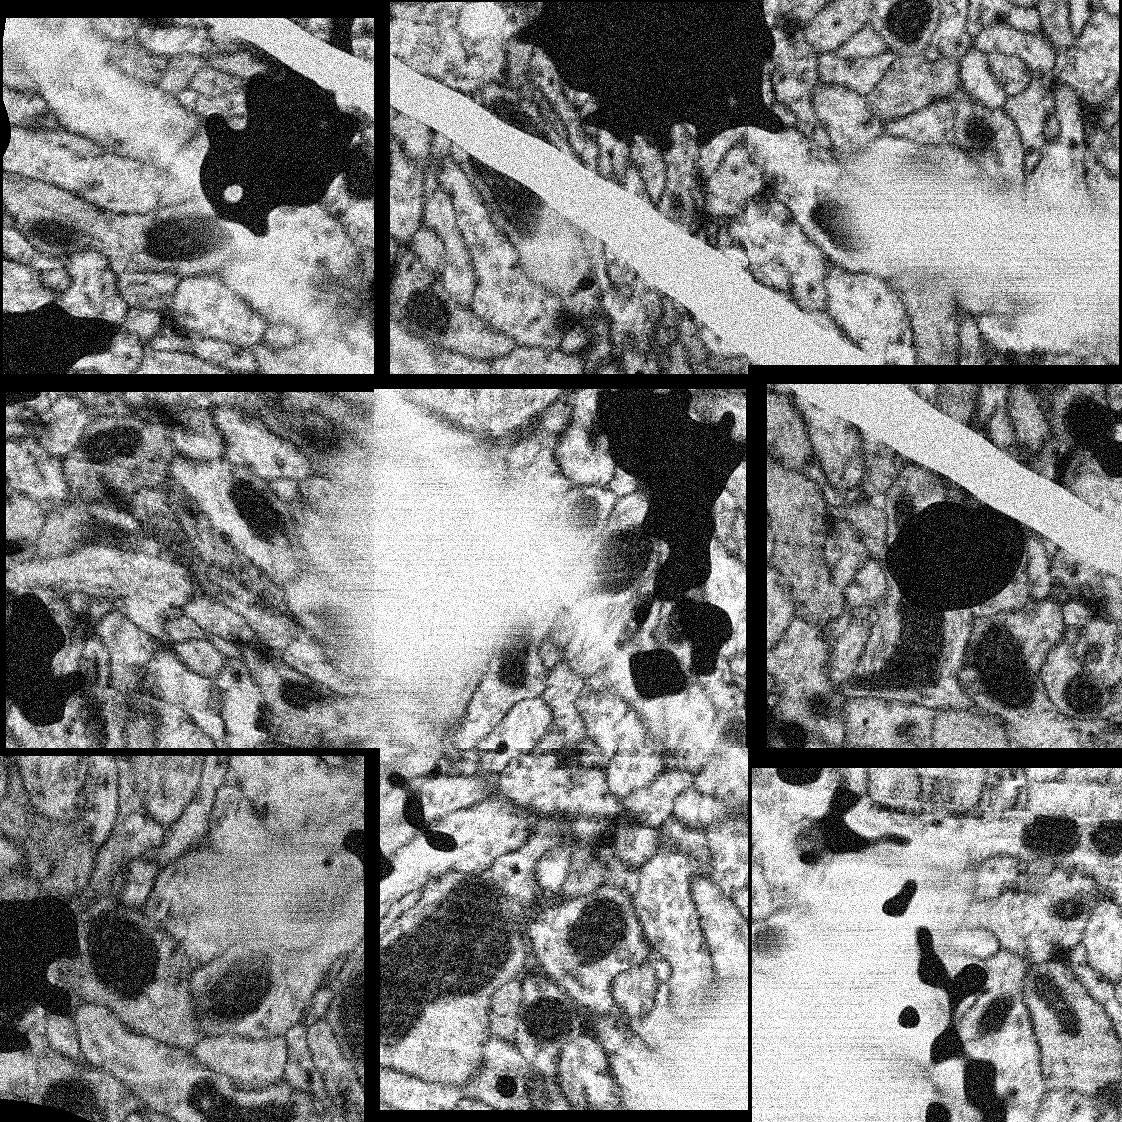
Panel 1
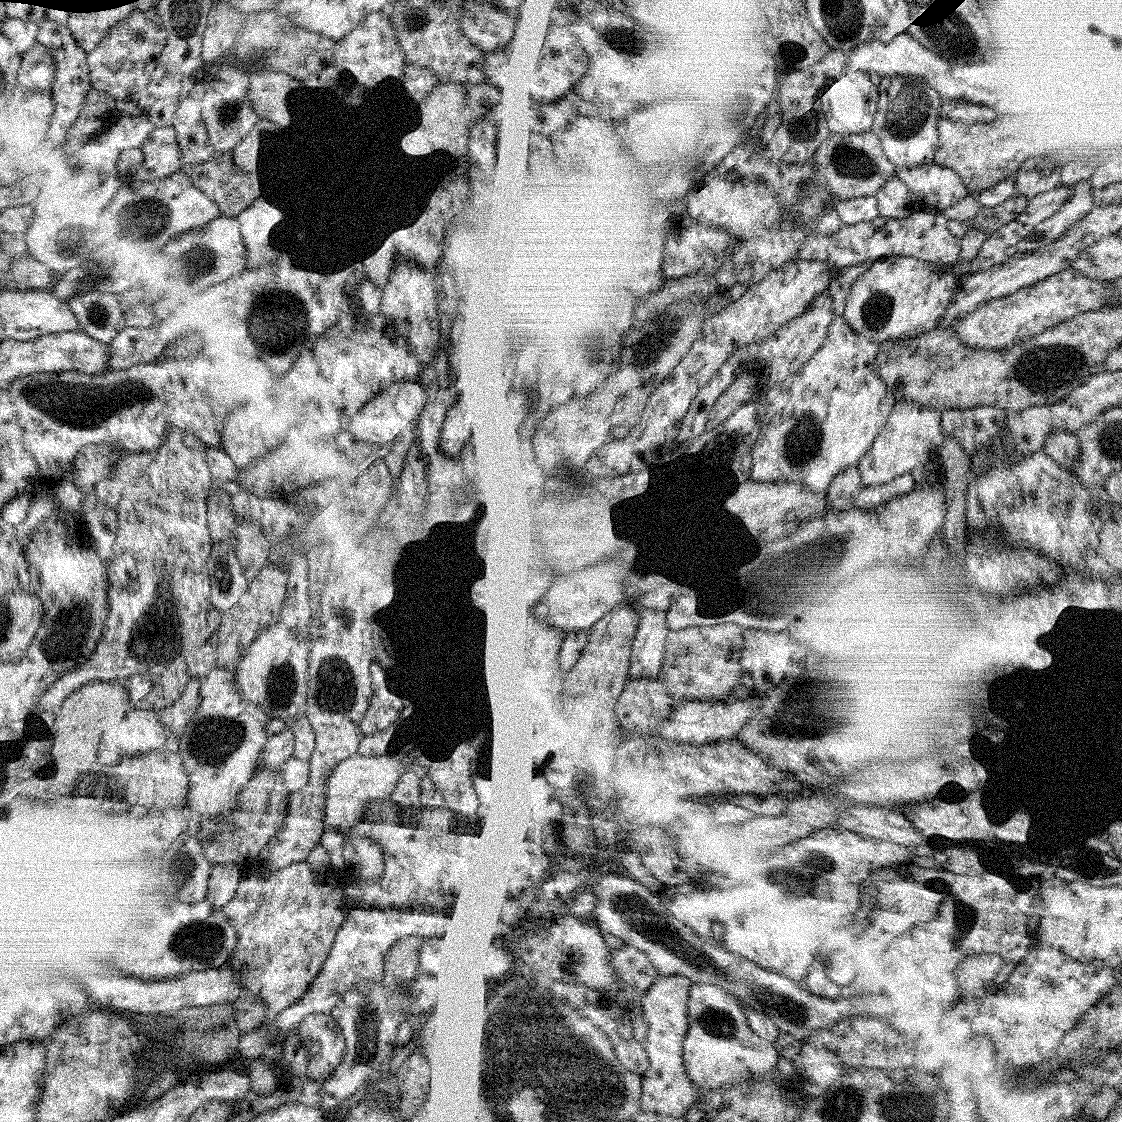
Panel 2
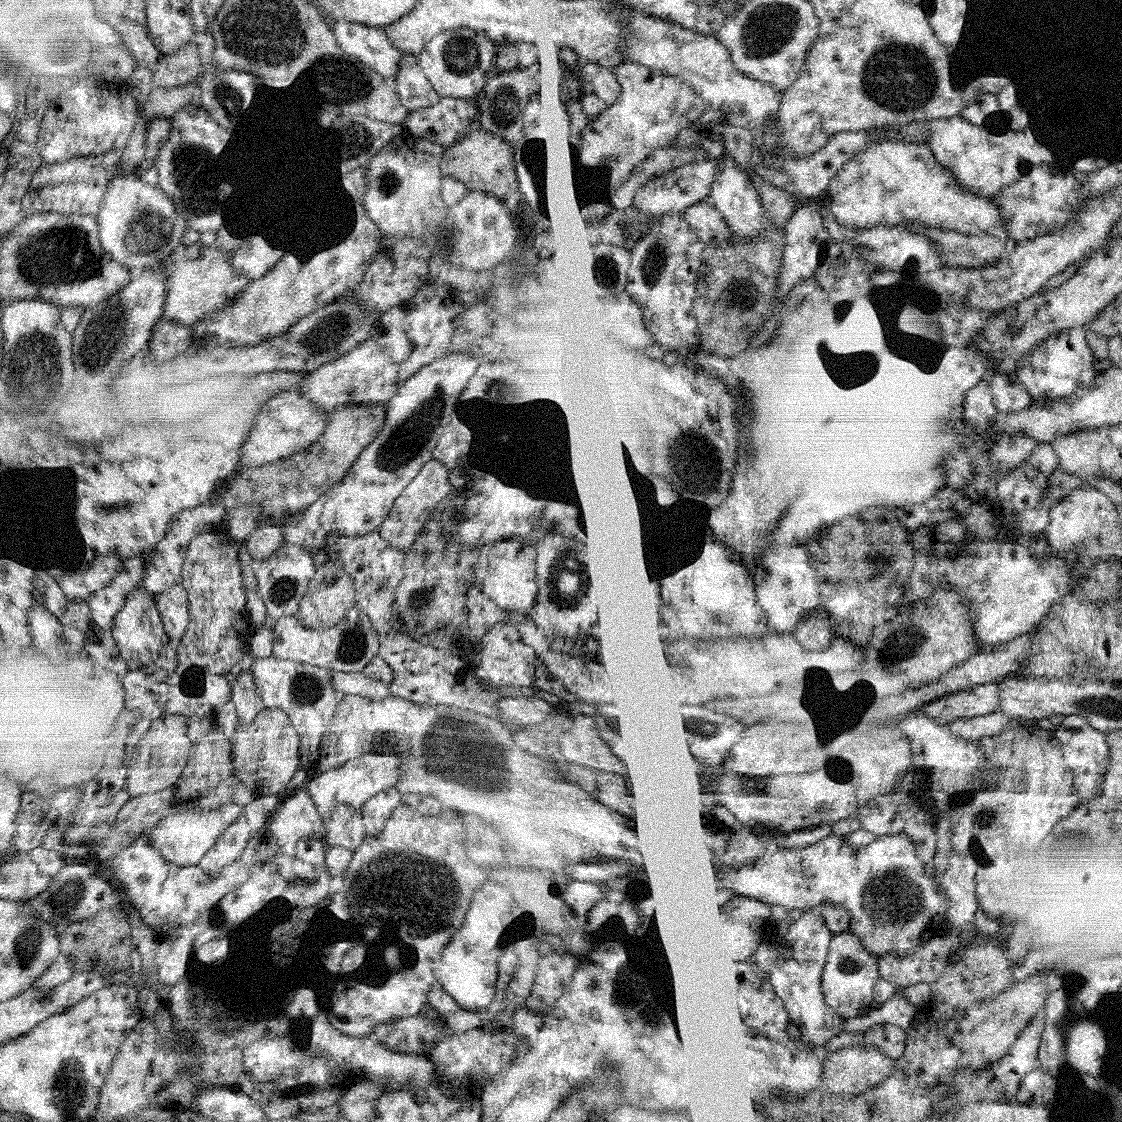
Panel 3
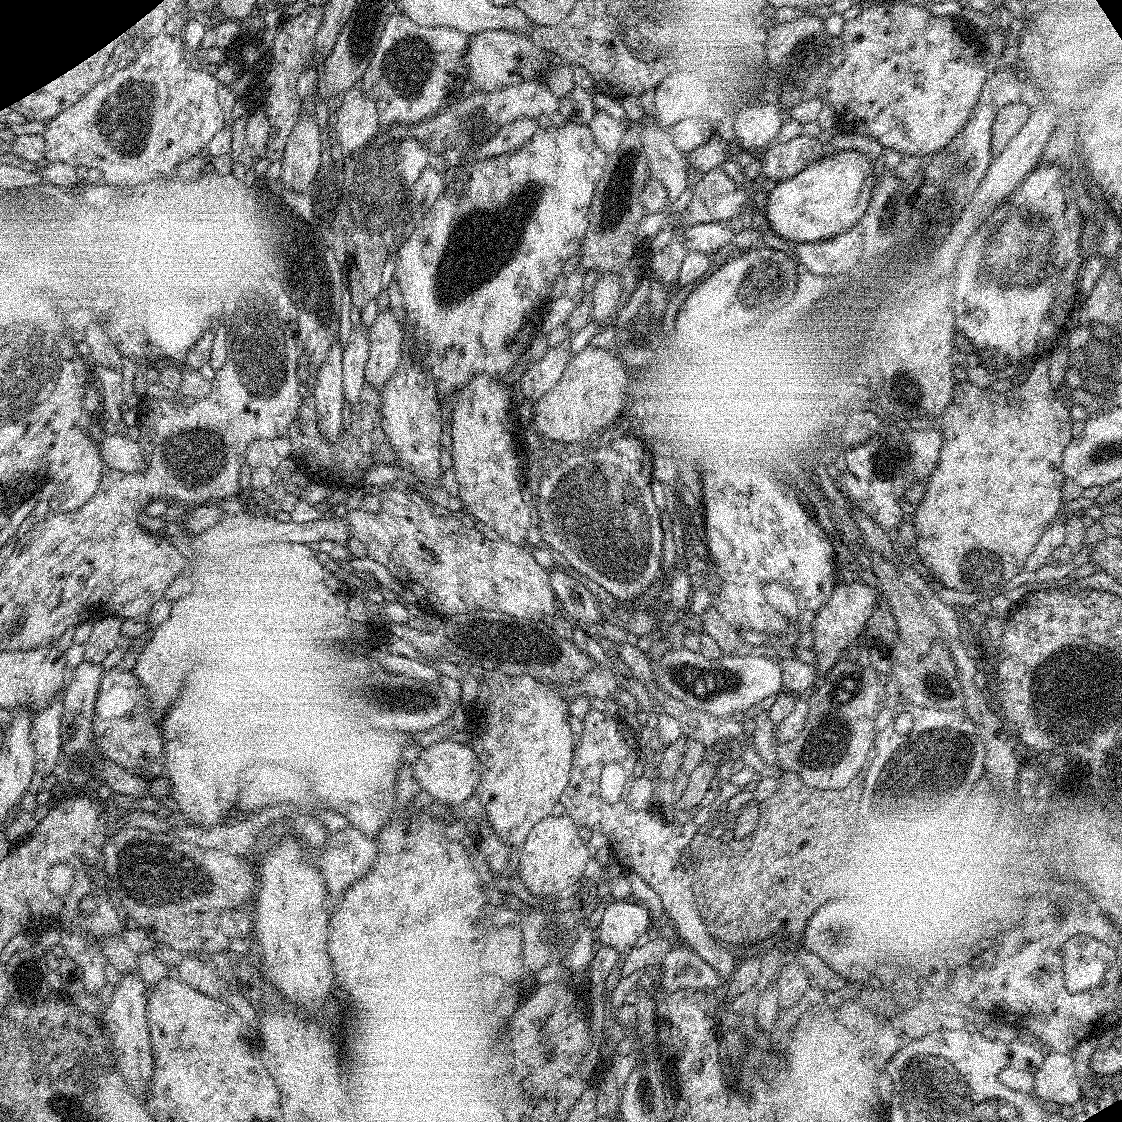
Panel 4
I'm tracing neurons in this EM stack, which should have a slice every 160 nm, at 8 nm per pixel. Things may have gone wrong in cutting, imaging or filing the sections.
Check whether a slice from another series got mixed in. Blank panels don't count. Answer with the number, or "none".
4

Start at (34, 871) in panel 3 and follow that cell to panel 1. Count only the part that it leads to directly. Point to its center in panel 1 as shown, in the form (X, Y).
(977, 943)

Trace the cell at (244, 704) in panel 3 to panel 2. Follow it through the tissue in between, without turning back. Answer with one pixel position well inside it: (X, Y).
(175, 718)

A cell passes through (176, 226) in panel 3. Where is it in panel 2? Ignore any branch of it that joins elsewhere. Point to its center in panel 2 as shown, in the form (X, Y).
(60, 240)

